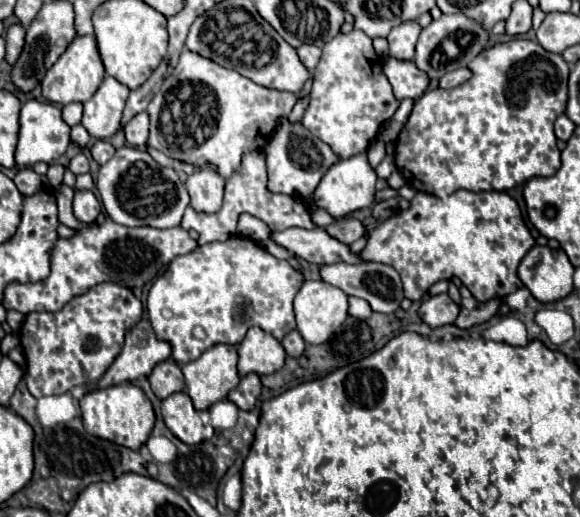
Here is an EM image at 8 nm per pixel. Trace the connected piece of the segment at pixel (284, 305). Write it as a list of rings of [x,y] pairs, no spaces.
[[[230,237],[228,241],[206,243],[192,253],[176,257],[166,273],[162,273],[154,281],[148,293],[146,309],[158,339],[172,345],[172,359],[176,363],[188,363],[198,359],[206,349],[216,343],[238,345],[250,327],[260,327],[280,341],[286,333],[296,329],[292,301],[302,283],[304,277],[296,269],[292,269],[288,261],[276,259],[274,255],[258,247],[252,239]]]

